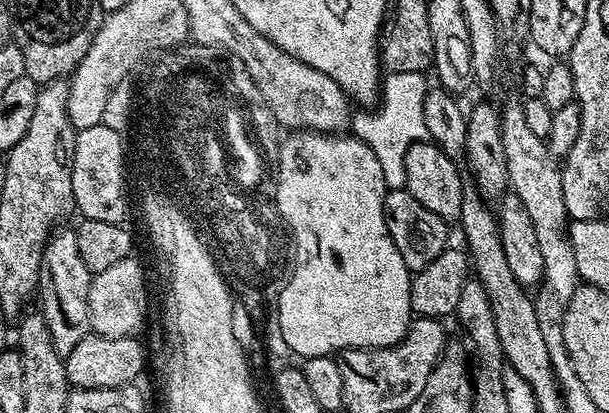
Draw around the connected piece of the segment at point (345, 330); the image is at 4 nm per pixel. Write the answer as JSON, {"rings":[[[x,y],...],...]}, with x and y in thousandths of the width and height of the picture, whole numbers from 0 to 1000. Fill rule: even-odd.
{"rings":[[[491,315],[476,320],[465,332],[463,356],[456,363],[453,385],[456,400],[456,453],[450,460],[450,479],[456,487],[453,501],[468,554],[475,559],[483,584],[483,663],[473,678],[471,695],[458,717],[458,780],[460,797],[466,809],[468,831],[473,833],[478,860],[501,872],[519,862],[553,860],[563,847],[583,843],[619,843],[622,838],[647,838],[658,818],[667,816],[677,777],[673,748],[673,676],[677,656],[657,630],[657,610],[650,610],[650,591],[644,591],[644,571],[637,571],[637,552],[631,533],[631,494],[627,477],[634,472],[631,446],[631,416],[624,416],[624,395],[604,349],[598,349],[589,334],[568,320],[552,324],[524,324],[514,315]]]}

